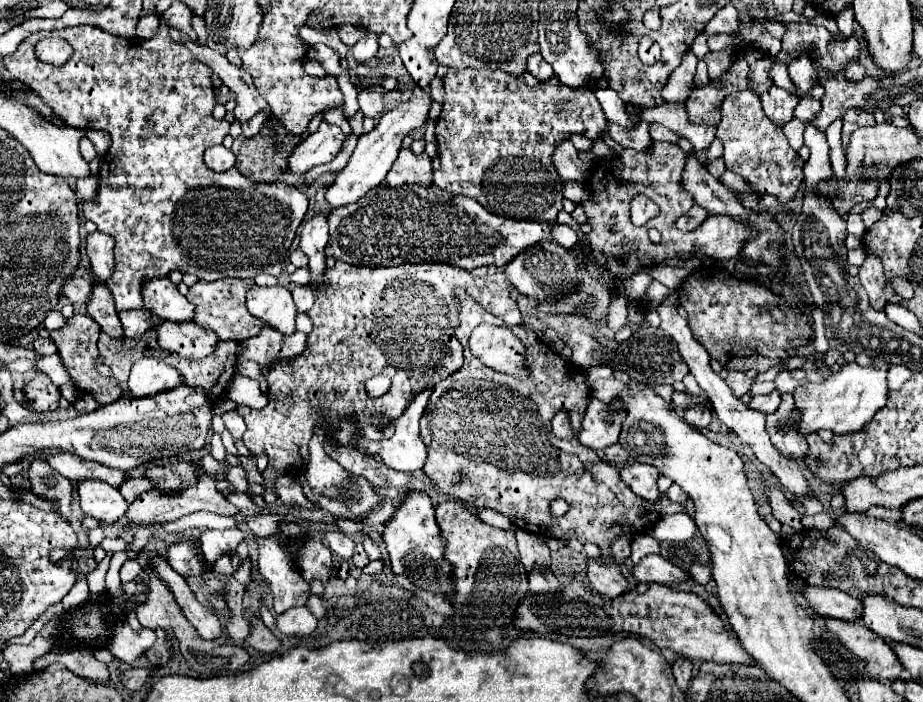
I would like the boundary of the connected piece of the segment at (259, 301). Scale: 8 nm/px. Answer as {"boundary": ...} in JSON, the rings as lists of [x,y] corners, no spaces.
{"boundary":[[[280,283],[272,287],[254,285],[246,295],[246,305],[248,311],[268,327],[278,329],[284,335],[296,331],[296,305],[288,287]]]}

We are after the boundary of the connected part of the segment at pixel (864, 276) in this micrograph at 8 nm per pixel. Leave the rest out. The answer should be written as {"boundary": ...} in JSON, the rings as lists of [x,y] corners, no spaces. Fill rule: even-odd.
{"boundary":[[[864,247],[864,265],[860,267],[860,283],[866,289],[870,303],[874,309],[884,309],[886,297],[884,297],[884,285],[886,285],[886,277],[884,277],[884,265],[880,261],[880,257],[876,257],[868,247]]]}

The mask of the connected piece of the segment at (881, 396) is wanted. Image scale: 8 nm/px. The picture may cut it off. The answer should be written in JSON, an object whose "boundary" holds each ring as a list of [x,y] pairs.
{"boundary":[[[876,359],[870,367],[844,363],[838,373],[822,383],[800,383],[794,391],[796,411],[800,415],[796,421],[796,433],[802,437],[818,433],[820,429],[830,429],[834,435],[858,433],[888,401],[886,371],[888,363],[882,359]]]}

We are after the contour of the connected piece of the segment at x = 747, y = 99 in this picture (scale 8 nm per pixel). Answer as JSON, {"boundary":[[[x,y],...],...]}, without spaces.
{"boundary":[[[750,89],[730,93],[722,103],[722,119],[716,137],[724,143],[726,169],[744,177],[758,193],[774,195],[780,203],[790,203],[804,179],[804,161],[788,145],[782,127],[774,125],[762,111],[760,99]]]}

